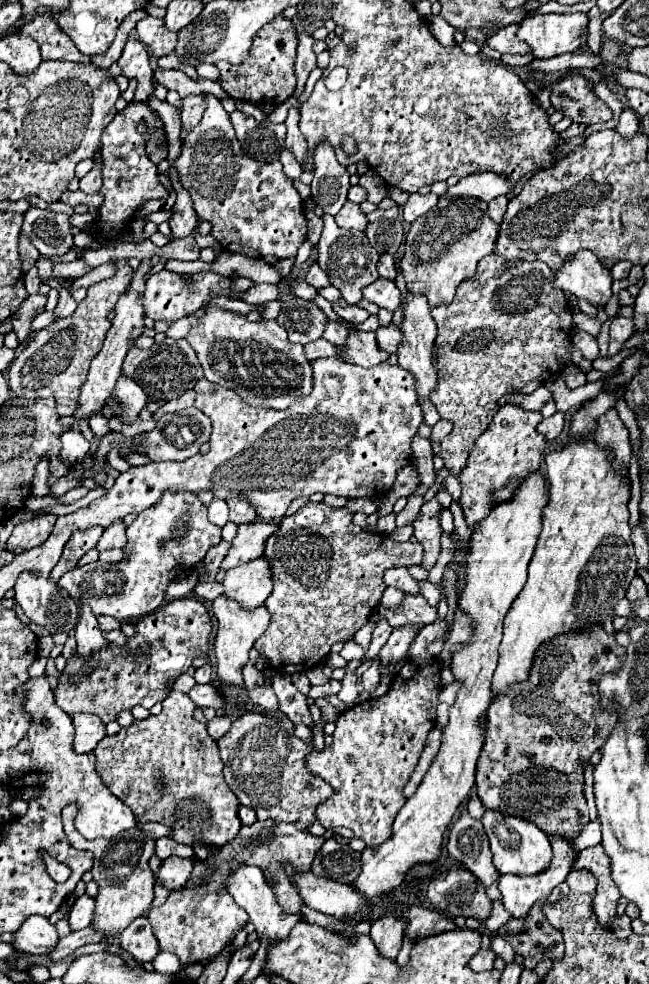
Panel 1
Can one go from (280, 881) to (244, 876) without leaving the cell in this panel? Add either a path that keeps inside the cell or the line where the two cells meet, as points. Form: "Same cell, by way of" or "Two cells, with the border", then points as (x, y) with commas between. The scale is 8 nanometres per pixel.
Two cells, with the border (267, 879), (266, 882), (269, 884), (269, 887), (271, 887), (271, 889), (273, 890), (277, 903), (286, 912), (302, 916)

